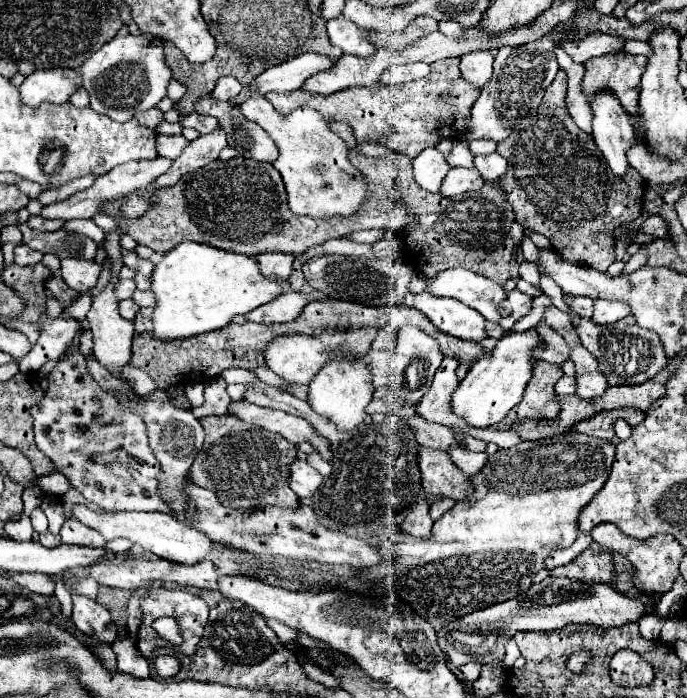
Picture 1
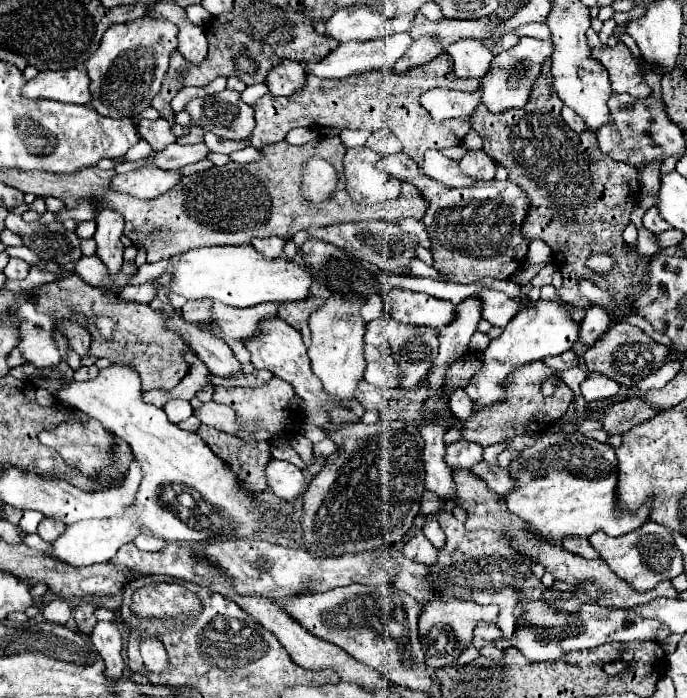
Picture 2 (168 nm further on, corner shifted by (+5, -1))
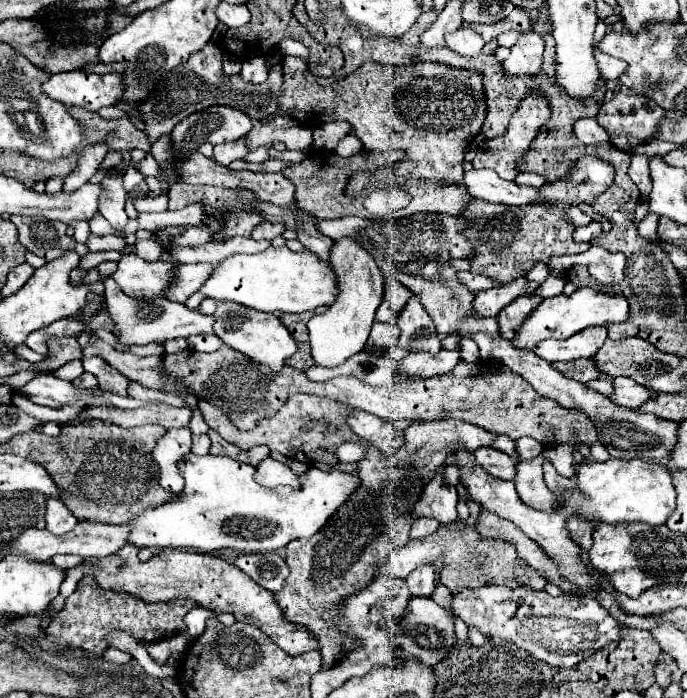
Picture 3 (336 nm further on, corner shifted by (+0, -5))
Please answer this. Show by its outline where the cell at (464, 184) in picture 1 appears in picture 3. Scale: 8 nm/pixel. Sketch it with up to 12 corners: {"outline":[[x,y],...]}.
{"outline":[[534,90],[512,114],[508,132],[476,150],[474,168],[504,180],[518,174],[548,106]]}

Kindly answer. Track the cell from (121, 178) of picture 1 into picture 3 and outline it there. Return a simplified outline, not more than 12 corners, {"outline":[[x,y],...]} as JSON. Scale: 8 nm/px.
{"outline":[[244,140],[232,144],[216,144],[216,164],[228,166],[230,162],[248,154]]}

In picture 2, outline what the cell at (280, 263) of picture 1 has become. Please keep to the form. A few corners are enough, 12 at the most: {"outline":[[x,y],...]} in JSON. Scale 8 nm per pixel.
{"outline":[[279,236],[255,238],[251,244],[265,258],[283,256]]}

